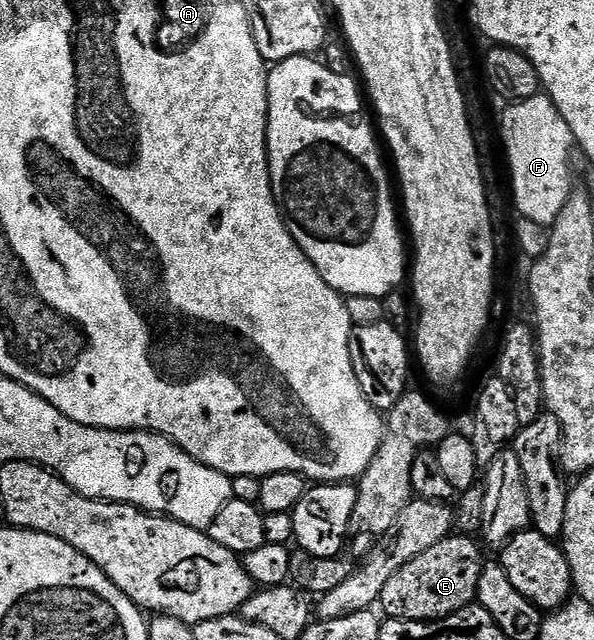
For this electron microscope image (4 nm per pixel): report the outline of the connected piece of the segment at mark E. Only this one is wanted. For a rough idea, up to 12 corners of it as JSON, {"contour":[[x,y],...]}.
{"contour":[[449,535],[389,575],[393,621],[440,621],[472,604],[480,542]]}

